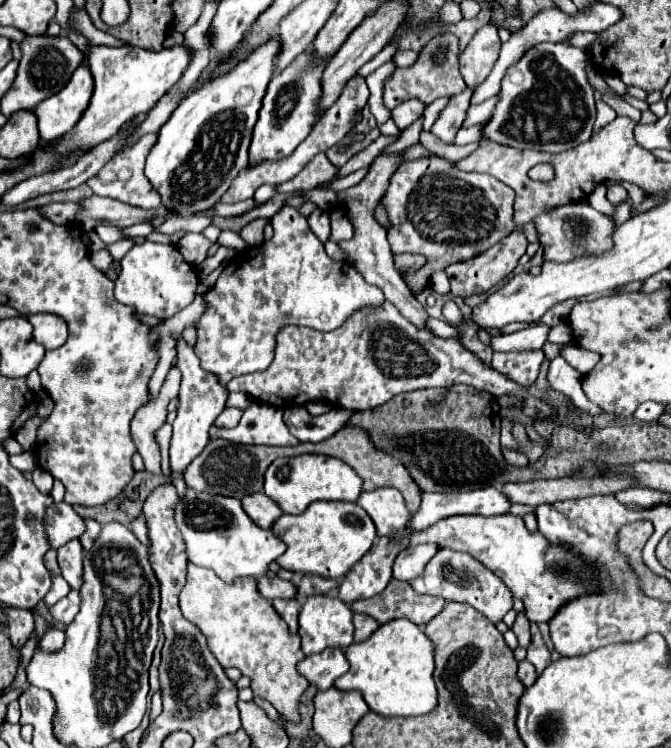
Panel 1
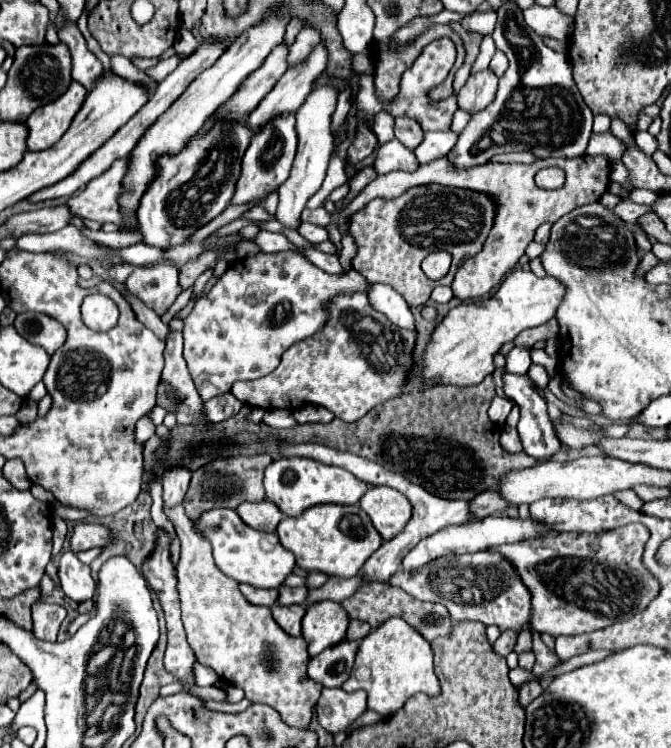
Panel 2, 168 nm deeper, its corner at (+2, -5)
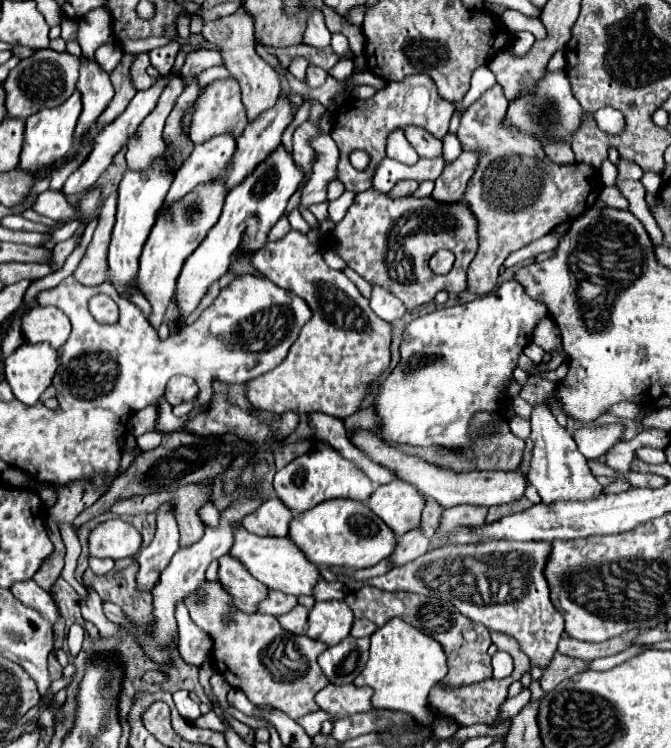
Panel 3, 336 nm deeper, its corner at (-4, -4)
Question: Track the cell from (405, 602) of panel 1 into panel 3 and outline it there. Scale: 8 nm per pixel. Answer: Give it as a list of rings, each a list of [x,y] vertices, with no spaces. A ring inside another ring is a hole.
[[[364,585],[358,591],[352,591],[350,595],[346,595],[344,601],[352,609],[354,617],[366,617],[378,627],[382,627],[386,621],[394,617],[400,617],[412,627],[420,629],[422,633],[434,637],[444,647],[448,655],[448,665],[450,665],[450,671],[444,677],[444,681],[440,681],[440,685],[454,689],[458,685],[472,685],[472,683],[480,683],[492,677],[490,655],[486,653],[488,647],[492,645],[490,629],[484,625],[476,625],[474,621],[468,621],[468,617],[464,617],[450,601],[440,601],[434,597],[420,597],[418,593],[406,593],[406,591],[388,593],[370,585]]]

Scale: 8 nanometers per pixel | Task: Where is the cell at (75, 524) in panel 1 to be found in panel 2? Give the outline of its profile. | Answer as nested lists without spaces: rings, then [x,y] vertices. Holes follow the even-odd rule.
[[[82,522],[74,526],[74,532],[70,536],[70,548],[72,552],[82,552],[88,548],[102,548],[110,540],[110,530],[100,524]]]

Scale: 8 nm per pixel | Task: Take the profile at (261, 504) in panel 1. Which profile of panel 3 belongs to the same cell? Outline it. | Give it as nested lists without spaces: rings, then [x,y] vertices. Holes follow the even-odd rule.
[[[270,497],[260,505],[258,511],[244,517],[242,525],[254,535],[288,537],[288,523],[292,521],[292,511],[278,499]]]

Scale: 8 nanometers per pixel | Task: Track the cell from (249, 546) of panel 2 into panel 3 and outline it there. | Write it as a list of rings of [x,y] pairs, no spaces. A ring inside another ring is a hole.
[[[236,529],[236,541],[234,547],[230,551],[230,555],[234,555],[236,559],[240,559],[248,571],[266,587],[288,593],[288,595],[312,595],[314,587],[320,579],[320,571],[314,563],[310,563],[304,553],[300,551],[300,547],[292,541],[292,539],[282,539],[282,537],[258,537],[248,533],[246,529]]]

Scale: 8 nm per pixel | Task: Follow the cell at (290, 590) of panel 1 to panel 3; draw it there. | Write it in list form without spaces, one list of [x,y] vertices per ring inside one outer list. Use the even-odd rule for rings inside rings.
[[[224,555],[218,559],[220,569],[218,569],[218,581],[224,585],[224,591],[230,593],[234,609],[242,613],[254,613],[256,605],[266,597],[264,585],[256,581],[240,561],[232,555]]]

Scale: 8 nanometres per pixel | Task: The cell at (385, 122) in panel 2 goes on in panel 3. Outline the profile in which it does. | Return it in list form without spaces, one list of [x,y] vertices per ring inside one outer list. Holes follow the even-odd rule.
[[[396,129],[388,137],[386,153],[388,153],[390,159],[396,159],[396,161],[406,163],[406,165],[414,165],[418,161],[418,155],[414,153],[414,147],[408,143],[408,139],[404,137],[404,131],[402,129]]]

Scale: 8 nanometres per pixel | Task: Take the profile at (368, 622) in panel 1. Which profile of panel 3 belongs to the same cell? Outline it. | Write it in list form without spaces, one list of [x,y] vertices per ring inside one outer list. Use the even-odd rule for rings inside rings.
[[[354,619],[354,625],[352,625],[352,631],[350,635],[352,637],[368,637],[376,631],[376,625],[368,619]]]

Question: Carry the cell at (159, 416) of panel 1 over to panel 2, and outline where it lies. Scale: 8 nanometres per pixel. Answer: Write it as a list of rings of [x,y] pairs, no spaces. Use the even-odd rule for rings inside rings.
[[[184,506],[164,510],[182,542],[178,560],[178,592],[182,602],[182,622],[188,644],[198,662],[216,670],[216,674],[246,692],[252,702],[268,704],[278,710],[288,726],[306,730],[312,720],[312,708],[320,698],[322,686],[306,676],[308,652],[304,638],[292,638],[272,618],[270,608],[246,602],[238,582],[226,578],[212,562],[212,548],[186,518]]]

